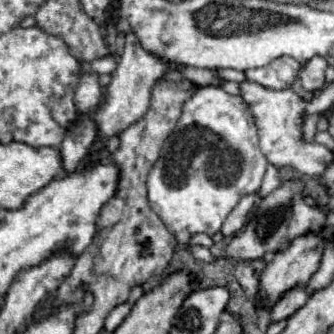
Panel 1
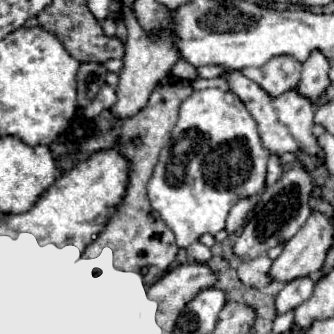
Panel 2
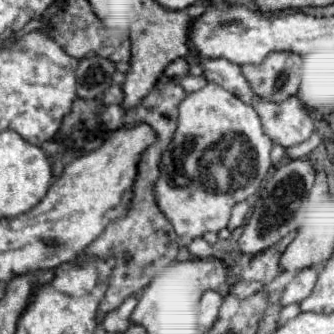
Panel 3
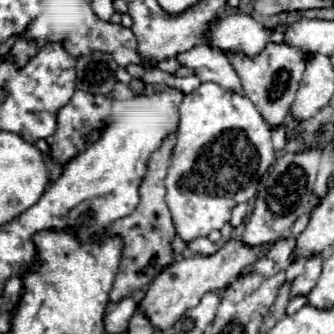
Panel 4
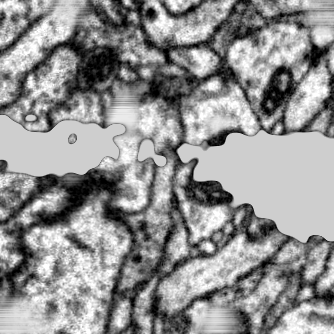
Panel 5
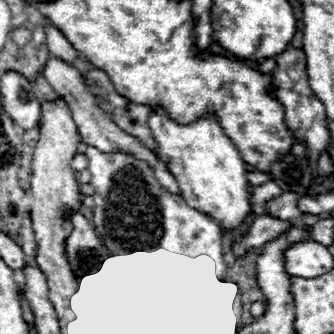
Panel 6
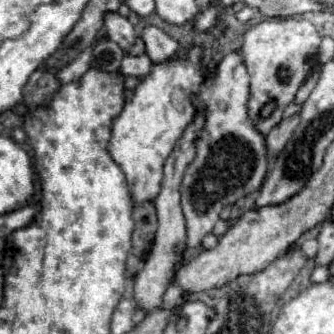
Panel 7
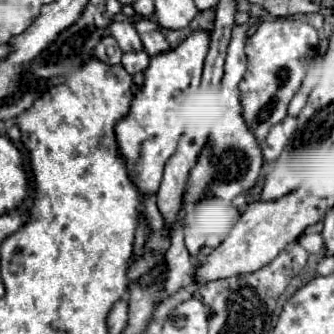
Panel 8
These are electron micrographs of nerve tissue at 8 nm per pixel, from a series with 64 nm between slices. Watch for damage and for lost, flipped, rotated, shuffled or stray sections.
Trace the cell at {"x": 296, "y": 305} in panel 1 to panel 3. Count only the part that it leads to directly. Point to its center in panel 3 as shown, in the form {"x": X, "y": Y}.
{"x": 305, "y": 282}

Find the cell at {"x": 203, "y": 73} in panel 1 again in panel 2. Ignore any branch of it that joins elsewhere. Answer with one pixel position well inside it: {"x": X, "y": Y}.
{"x": 183, "y": 71}

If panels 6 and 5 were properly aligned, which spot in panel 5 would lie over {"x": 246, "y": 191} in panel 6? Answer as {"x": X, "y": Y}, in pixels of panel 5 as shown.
{"x": 142, "y": 88}

